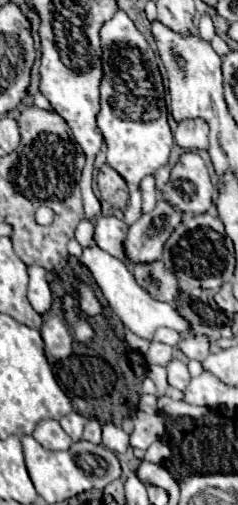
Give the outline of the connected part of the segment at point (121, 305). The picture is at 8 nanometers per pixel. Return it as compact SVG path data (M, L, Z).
M89 246L89 248L83 248L83 254L79 258L81 264L85 264L97 286L101 288L103 296L107 298L111 310L123 320L123 324L127 328L131 328L137 336L141 338L153 338L153 332L161 326L169 326L169 328L175 328L177 332L185 332L187 330L187 322L177 314L177 310L171 306L171 304L165 304L165 302L159 302L159 300L153 300L153 296L149 296L149 292L145 292L145 288L141 288L137 284L137 280L133 280L133 272L127 268L127 264L115 256L109 256L107 252L103 252L99 246Z

